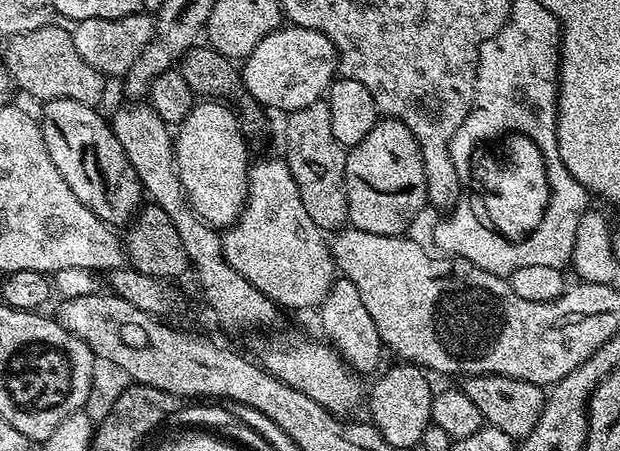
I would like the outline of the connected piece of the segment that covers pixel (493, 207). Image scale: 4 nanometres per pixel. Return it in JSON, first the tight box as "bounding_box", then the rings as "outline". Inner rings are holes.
{"bounding_box":[474,136,546,234],"outline":[[[521,136],[519,139],[513,139],[511,142],[506,142],[497,151],[497,154],[481,153],[479,155],[479,163],[476,167],[476,176],[474,180],[482,182],[482,185],[487,189],[491,223],[493,225],[499,225],[500,228],[503,228],[503,232],[513,234],[526,232],[528,229],[532,228],[532,225],[537,223],[537,220],[540,219],[540,212],[542,212],[544,208],[544,199],[546,195],[544,159],[537,148],[536,142],[525,136]]]}

